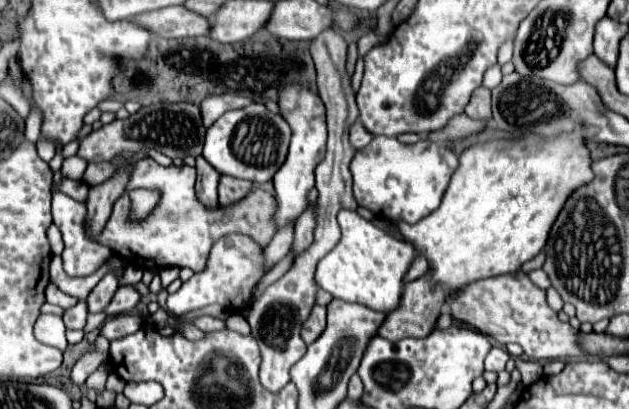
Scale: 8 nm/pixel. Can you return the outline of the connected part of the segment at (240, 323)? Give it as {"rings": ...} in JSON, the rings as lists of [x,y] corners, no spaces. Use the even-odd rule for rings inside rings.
{"rings":[[[231,315],[231,317],[227,319],[227,329],[239,331],[241,335],[249,335],[249,333],[251,333],[251,327],[249,327],[247,319],[241,317],[241,315]]]}

